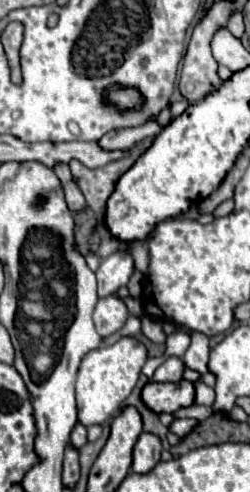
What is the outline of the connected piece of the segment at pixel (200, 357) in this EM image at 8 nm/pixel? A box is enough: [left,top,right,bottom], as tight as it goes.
[183,334,215,386]

